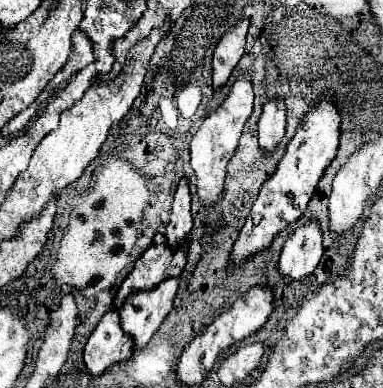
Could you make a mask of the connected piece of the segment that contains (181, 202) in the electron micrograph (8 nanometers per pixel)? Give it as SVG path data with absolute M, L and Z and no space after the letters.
M181 178L175 190L173 208L171 208L171 220L167 224L167 242L171 246L179 246L189 236L189 230L193 228L191 218L191 194L189 194L189 180Z

